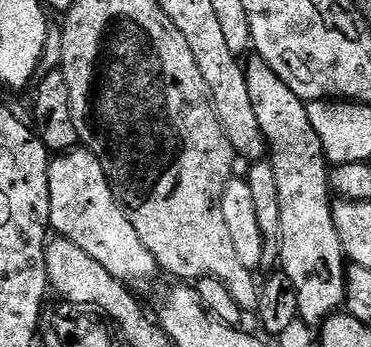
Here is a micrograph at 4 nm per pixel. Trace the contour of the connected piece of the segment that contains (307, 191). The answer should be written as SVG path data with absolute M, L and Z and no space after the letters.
M254 55L250 59L244 65L248 96L252 99L256 119L260 119L260 131L266 136L268 160L272 171L276 171L276 187L280 190L280 269L296 289L299 318L311 327L318 327L346 303L348 262L342 252L340 235L336 235L330 169L322 156L320 135L316 135L316 127L312 127L312 119L308 119L307 102L276 75L262 57Z

